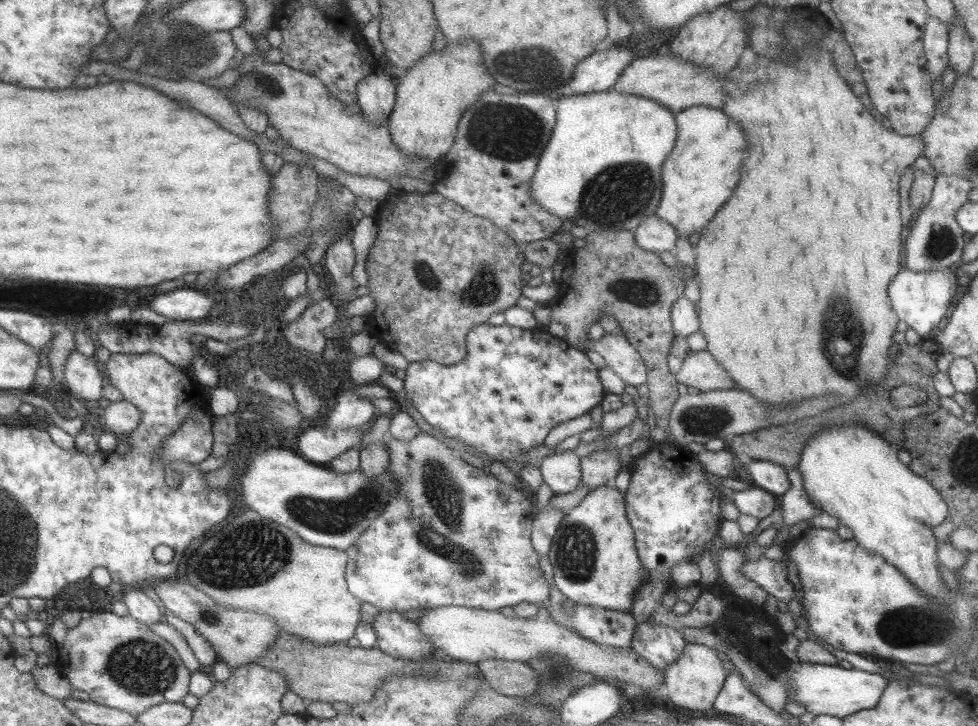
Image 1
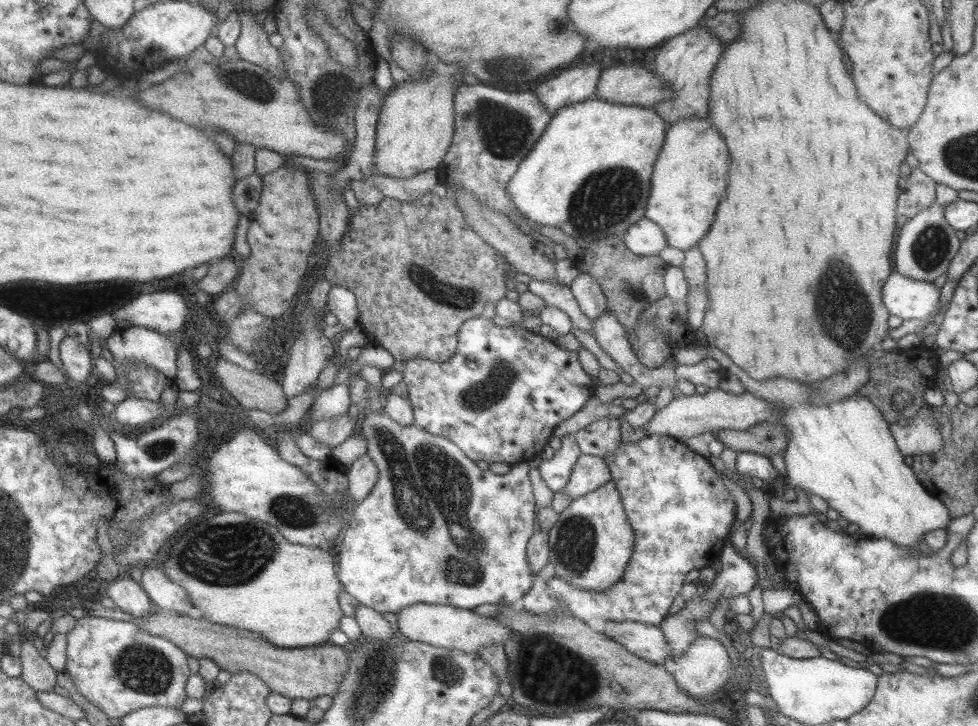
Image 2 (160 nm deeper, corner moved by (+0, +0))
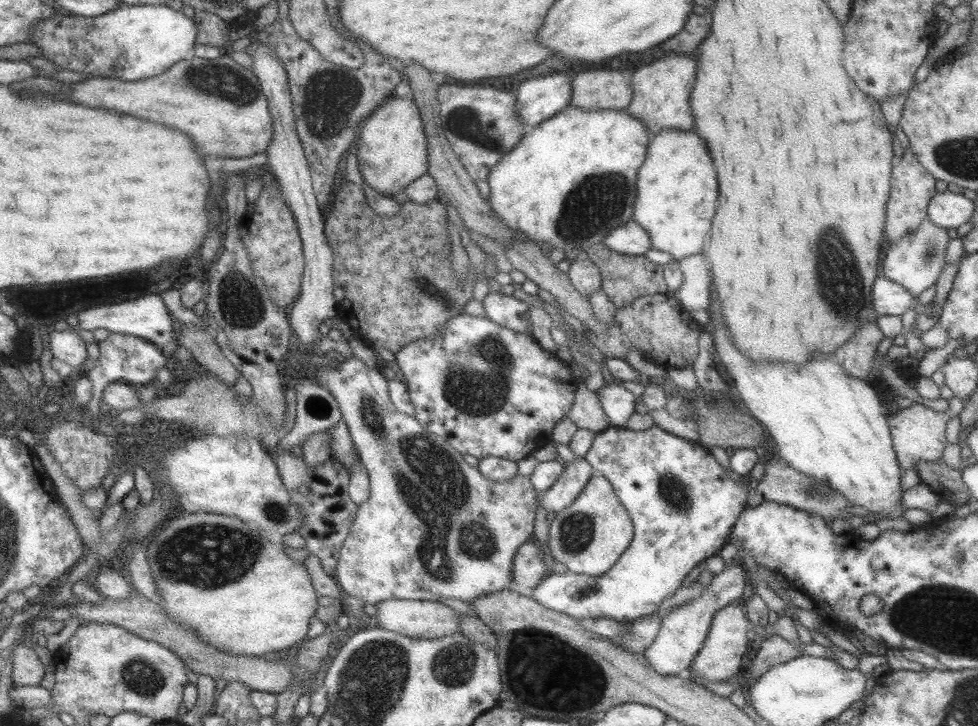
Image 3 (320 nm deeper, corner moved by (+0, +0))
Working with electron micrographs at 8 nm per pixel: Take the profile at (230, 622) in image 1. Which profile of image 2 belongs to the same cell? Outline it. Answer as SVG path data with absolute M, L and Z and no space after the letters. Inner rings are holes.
M144 566L141 574L140 585L145 594L157 608L166 608L167 611L176 612L178 615L201 619L203 616L192 605L186 592L172 580L167 580L165 574L157 568Z

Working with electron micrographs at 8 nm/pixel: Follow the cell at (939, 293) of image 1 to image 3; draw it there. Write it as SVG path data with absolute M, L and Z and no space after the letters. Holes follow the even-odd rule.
M882 275L877 277L871 286L871 299L875 317L901 316L917 303L917 298L911 297L903 287Z

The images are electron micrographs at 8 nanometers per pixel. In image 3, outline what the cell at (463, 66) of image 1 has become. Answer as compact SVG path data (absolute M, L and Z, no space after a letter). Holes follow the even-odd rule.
M390 95L361 124L357 142L357 170L367 186L383 196L399 194L418 176L427 172L426 138L419 111L409 96Z

